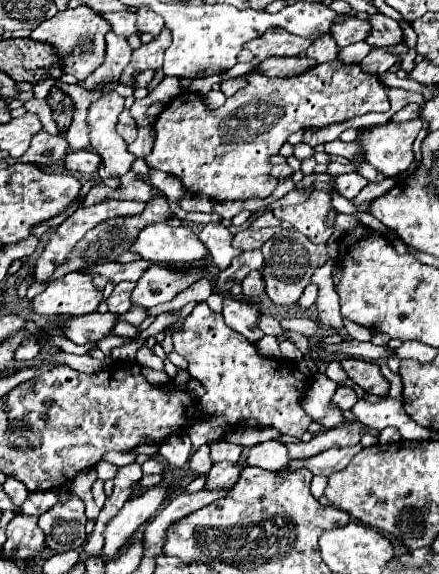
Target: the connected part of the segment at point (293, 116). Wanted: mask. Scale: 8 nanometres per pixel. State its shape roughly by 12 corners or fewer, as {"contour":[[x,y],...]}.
{"contour":[[340,60],[244,74],[210,112],[184,92],[158,116],[150,170],[212,200],[266,198],[296,130],[390,102]]}

